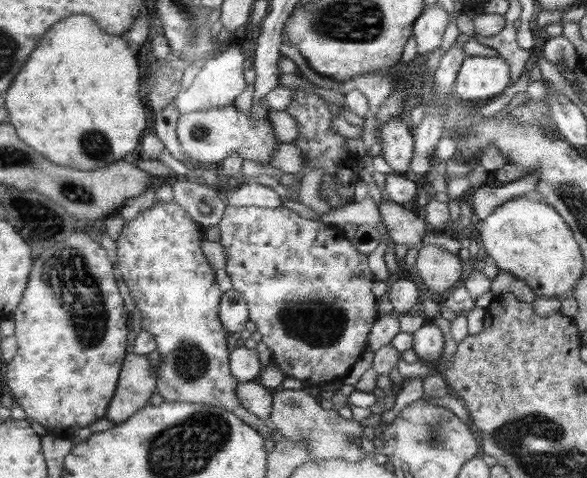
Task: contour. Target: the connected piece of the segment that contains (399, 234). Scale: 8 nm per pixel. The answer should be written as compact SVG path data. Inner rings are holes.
M384 199L378 206L390 241L396 245L407 246L409 249L421 246L425 235L424 218L391 200Z

